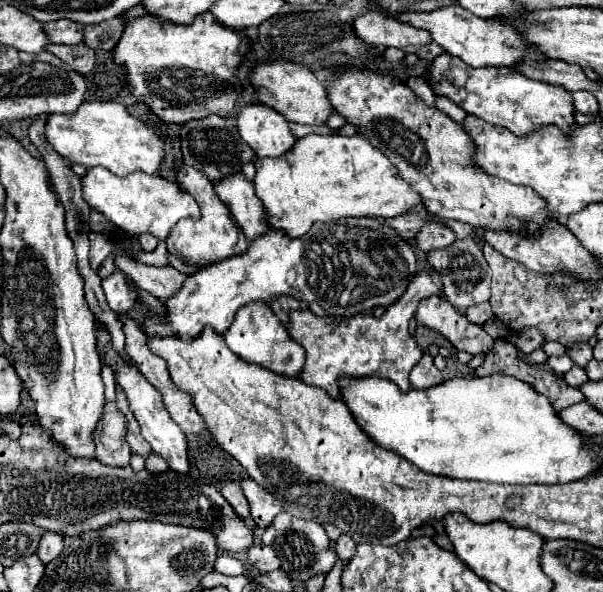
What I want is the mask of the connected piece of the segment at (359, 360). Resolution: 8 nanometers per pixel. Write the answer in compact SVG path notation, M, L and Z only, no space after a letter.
M425 264L423 272L417 272L415 280L411 280L405 294L397 302L393 302L381 318L351 316L339 322L325 322L325 318L315 316L311 310L291 312L289 334L307 352L307 362L299 378L309 386L323 388L335 400L341 398L341 386L339 386L341 378L379 376L395 382L401 388L401 392L411 390L409 372L423 356L423 352L415 344L415 340L409 338L407 326L421 298L429 298L433 294L435 296L443 294L441 274L433 266Z

